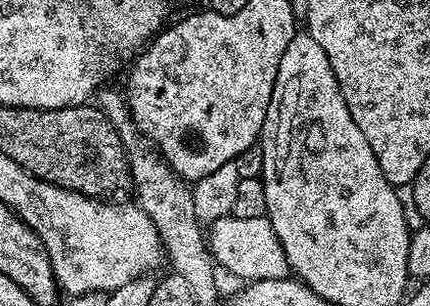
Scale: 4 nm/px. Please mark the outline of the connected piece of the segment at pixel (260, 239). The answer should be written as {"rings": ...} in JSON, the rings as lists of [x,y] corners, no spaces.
{"rings":[[[229,215],[213,221],[209,229],[208,248],[219,270],[227,269],[232,276],[239,277],[242,283],[284,281],[291,276],[288,255],[284,255],[284,247],[280,239],[276,239],[276,231],[272,231],[272,223],[265,215],[256,219],[240,219]]]}

